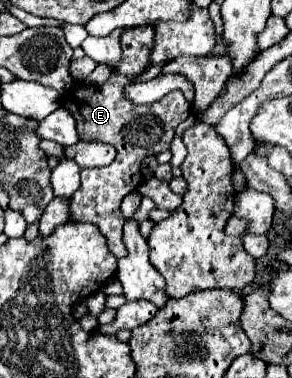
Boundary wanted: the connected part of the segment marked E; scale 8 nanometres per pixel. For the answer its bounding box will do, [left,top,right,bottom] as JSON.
[63,27,193,259]

